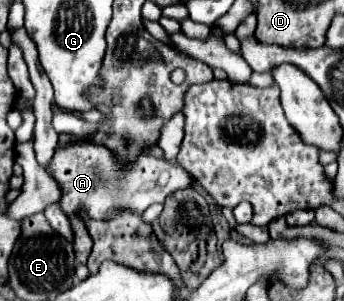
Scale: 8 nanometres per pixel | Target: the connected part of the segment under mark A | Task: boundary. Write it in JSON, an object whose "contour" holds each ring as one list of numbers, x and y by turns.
{"contour":[[82,145,82,147,64,147,54,155,54,167,48,171,62,187,62,209,66,215,78,215,80,207,86,207,92,219,110,219,120,207,144,213,152,203,164,203,174,191,186,189,192,185,192,175,182,169,178,163,156,159,152,155,140,155,134,163,122,165,106,147]]}

